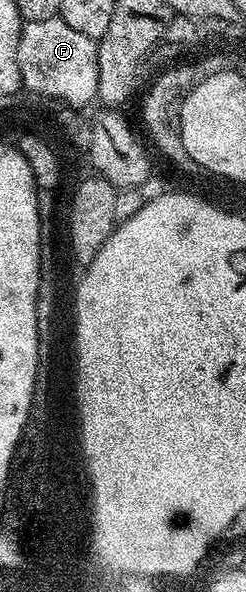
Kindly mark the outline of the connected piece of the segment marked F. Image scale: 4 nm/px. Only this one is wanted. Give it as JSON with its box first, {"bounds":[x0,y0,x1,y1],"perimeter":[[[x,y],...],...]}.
{"bounds":[19,19,99,109],"perimeter":[[[60,19],[25,23],[19,37],[19,67],[21,82],[26,92],[34,91],[47,99],[85,109],[98,98],[99,57],[98,40],[71,29]]]}

